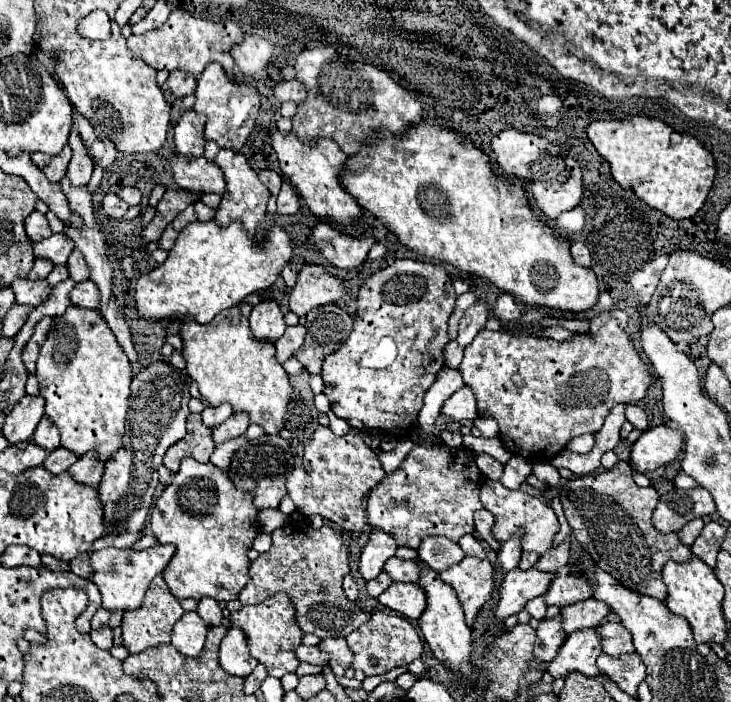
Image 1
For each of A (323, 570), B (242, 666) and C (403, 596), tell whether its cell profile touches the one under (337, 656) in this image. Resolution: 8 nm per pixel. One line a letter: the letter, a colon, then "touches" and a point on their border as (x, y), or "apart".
A: touches (333, 637)
B: apart
C: apart

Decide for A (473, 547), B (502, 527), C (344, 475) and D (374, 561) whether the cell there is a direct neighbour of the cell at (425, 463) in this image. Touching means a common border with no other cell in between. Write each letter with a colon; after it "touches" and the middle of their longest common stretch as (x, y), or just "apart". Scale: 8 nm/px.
A: touches (464, 534)
B: touches (479, 494)
C: touches (368, 496)
D: touches (387, 534)

